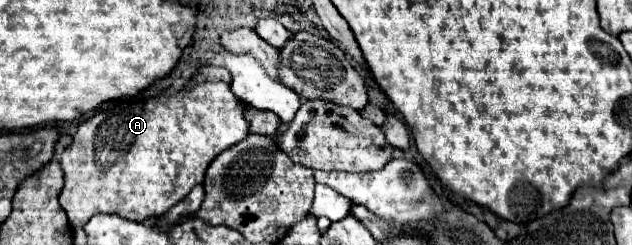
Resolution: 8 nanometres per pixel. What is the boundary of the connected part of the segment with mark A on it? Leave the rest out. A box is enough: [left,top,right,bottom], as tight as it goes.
[59,83,249,227]

